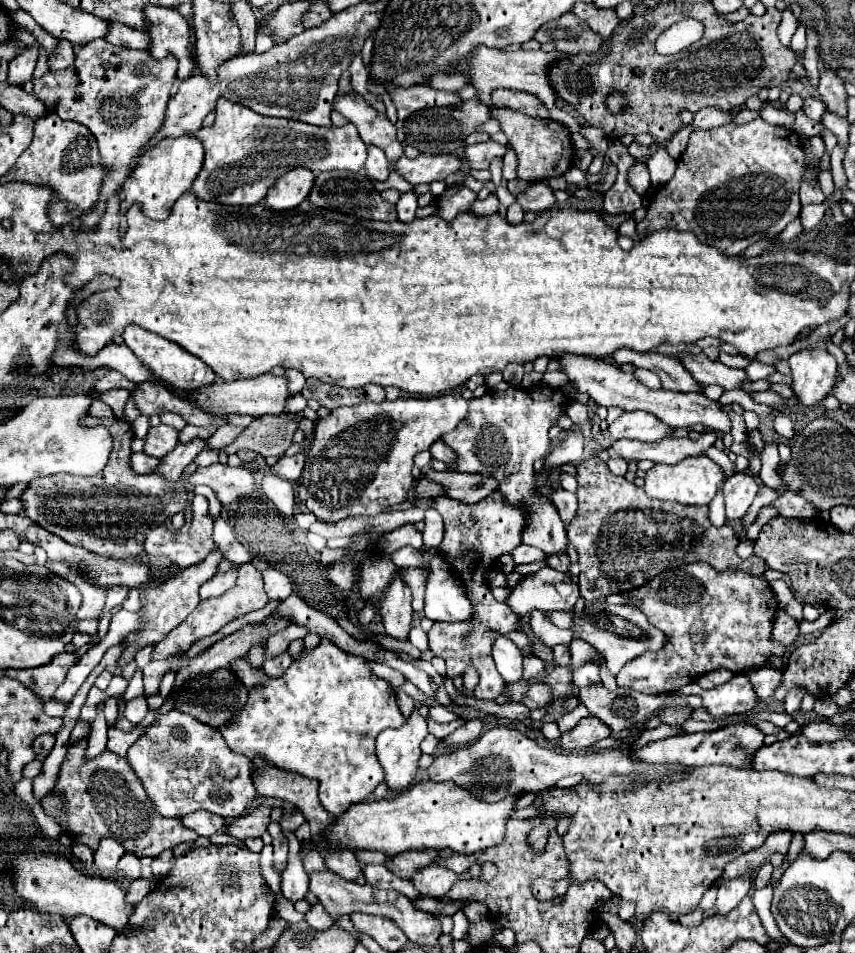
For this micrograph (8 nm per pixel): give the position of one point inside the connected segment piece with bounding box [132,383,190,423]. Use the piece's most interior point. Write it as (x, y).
(151, 399)

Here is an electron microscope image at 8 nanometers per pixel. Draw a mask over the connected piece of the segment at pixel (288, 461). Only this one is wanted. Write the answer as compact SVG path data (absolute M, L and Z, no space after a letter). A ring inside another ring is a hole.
M298 451L296 455L292 457L280 457L276 465L272 465L272 473L274 475L280 475L284 477L286 481L298 481L300 475L302 475L302 469L304 469L304 461L306 461L306 451Z

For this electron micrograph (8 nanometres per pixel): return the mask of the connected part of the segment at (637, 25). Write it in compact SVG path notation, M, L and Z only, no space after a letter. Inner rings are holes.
M658 3L654 9L636 5L632 17L626 21L622 21L616 31L612 33L608 41L608 45L604 43L600 51L596 53L578 53L578 55L570 55L560 59L552 71L550 71L550 79L552 85L556 89L556 93L572 103L578 113L588 121L588 125L598 127L606 133L606 137L610 139L620 139L626 133L632 135L640 135L640 133L652 133L656 137L656 143L666 143L668 139L672 139L672 135L680 129L680 111L688 109L690 113L698 113L702 107L720 107L720 109L734 109L746 103L748 97L756 95L758 89L772 89L772 87L782 87L788 77L790 77L790 69L796 63L796 53L792 51L792 47L784 47L776 35L776 27L782 19L782 13L772 7L766 9L766 13L762 17L756 15L748 15L744 21L740 23L728 23L724 21L712 7L712 3L696 3L696 5L688 5L688 3ZM682 19L698 19L704 23L704 37L700 41L696 41L694 45L690 45L686 51L680 51L678 55L668 55L662 57L656 53L654 49L654 41L658 39L658 35L668 29L670 25L682 21ZM640 69L642 75L636 75L634 71ZM610 93L622 93L624 95L624 111L618 115L612 115L606 107L606 99Z

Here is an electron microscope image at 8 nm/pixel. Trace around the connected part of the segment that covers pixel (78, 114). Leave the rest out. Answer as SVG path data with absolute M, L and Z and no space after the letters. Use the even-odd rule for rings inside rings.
M96 39L78 49L76 61L66 71L48 71L34 81L34 95L46 103L46 107L58 113L62 119L70 119L86 125L98 143L100 163L106 169L106 177L100 187L96 205L82 217L86 229L96 231L106 201L122 191L122 183L130 177L130 171L138 165L140 151L160 131L166 119L166 103L170 99L170 87L176 81L178 61L170 55L162 61L134 49L112 45L104 39Z

